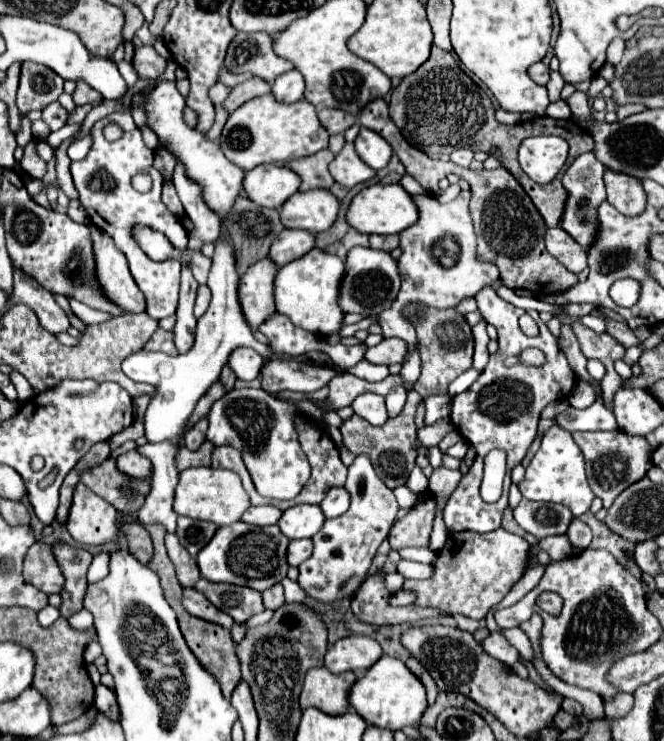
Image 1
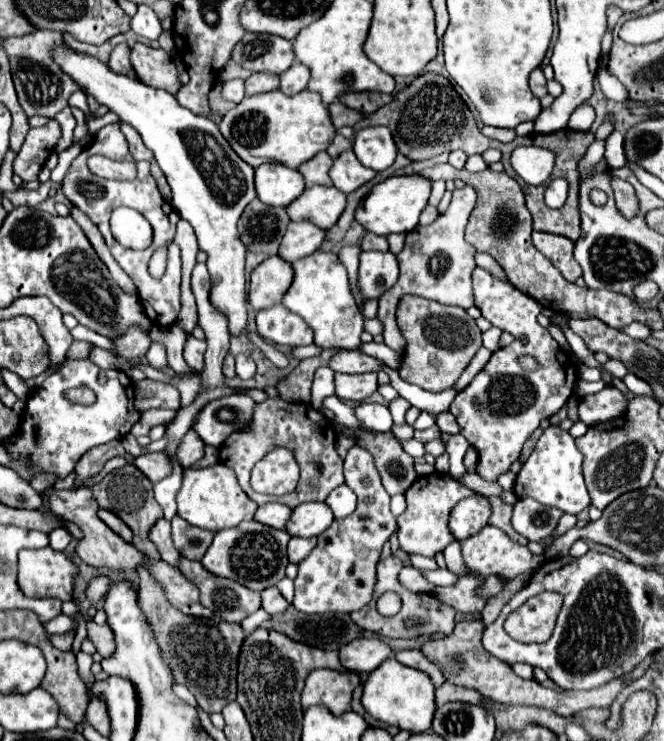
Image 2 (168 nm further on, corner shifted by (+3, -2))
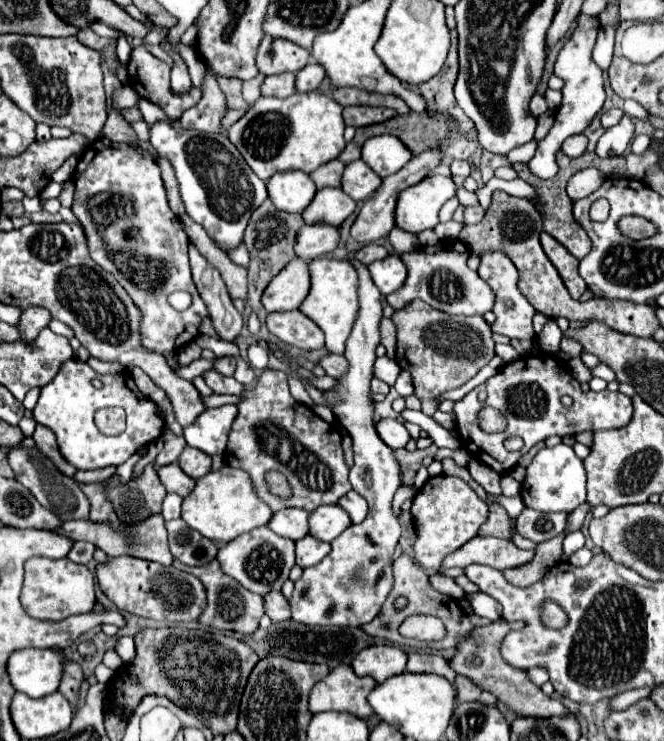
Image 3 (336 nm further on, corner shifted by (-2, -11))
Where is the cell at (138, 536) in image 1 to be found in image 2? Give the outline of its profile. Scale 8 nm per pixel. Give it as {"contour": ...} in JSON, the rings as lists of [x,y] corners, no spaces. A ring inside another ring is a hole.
{"contour":[[[98,509],[98,517],[100,517],[114,533],[118,533],[122,539],[132,541],[132,531],[128,531],[128,525],[124,525],[120,517],[116,517],[114,513],[110,513],[110,511],[106,511],[106,509]]]}

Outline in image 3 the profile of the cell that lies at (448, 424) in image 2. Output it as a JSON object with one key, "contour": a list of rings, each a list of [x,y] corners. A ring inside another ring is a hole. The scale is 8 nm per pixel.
{"contour":[[[413,300],[401,310],[395,310],[391,320],[397,326],[397,352],[395,360],[397,364],[407,370],[413,378],[415,396],[421,400],[421,410],[427,416],[433,416],[433,412],[439,408],[439,396],[463,386],[469,378],[473,378],[493,356],[493,340],[491,340],[491,326],[481,316],[451,316],[445,312],[439,312],[431,308],[427,302]]]}

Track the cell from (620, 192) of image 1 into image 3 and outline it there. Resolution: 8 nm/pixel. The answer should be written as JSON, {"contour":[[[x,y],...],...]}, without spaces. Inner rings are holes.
{"contour":[[[609,108],[609,110],[601,116],[601,126],[603,126],[603,128],[611,128],[611,126],[619,124],[619,120],[621,120],[623,116],[625,116],[623,110],[619,110],[619,108]]]}

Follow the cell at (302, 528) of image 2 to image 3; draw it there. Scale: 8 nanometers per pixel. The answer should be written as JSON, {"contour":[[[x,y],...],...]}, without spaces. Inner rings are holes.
{"contour":[[[337,504],[321,506],[309,514],[309,534],[323,542],[331,542],[351,524],[349,514]]]}

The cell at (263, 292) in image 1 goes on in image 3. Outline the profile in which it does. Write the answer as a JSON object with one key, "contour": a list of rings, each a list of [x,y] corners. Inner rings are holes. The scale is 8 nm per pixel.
{"contour":[[[299,258],[289,262],[283,272],[269,282],[269,288],[263,292],[263,308],[267,312],[297,310],[309,292],[309,268]]]}

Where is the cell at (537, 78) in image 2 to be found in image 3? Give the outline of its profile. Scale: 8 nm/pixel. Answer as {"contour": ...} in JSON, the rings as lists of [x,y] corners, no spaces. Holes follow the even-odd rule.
{"contour":[[[535,94],[529,102],[529,110],[533,116],[541,116],[545,110],[547,110],[547,102],[545,102],[545,96],[543,94]]]}

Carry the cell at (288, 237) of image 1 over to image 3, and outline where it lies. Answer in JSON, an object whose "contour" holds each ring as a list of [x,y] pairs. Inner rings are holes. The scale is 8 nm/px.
{"contour":[[[313,224],[313,226],[303,226],[301,232],[297,234],[295,252],[297,258],[311,262],[319,256],[333,252],[337,244],[339,244],[339,230],[335,226]]]}

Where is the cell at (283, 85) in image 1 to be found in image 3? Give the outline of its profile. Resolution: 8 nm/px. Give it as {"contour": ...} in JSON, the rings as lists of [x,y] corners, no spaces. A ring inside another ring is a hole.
{"contour":[[[309,62],[301,72],[297,72],[295,90],[297,92],[313,92],[313,90],[317,90],[317,86],[321,84],[323,78],[325,78],[323,66],[315,64],[315,62]]]}

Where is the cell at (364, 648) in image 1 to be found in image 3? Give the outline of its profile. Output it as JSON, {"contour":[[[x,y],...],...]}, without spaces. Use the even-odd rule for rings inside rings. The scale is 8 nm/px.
{"contour":[[[369,646],[361,650],[351,666],[357,676],[371,676],[375,682],[383,682],[393,674],[405,670],[407,654],[399,646]]]}

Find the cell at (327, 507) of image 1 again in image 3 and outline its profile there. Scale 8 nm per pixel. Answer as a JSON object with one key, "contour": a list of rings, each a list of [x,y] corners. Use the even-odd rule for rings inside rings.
{"contour":[[[349,492],[349,494],[345,494],[339,502],[337,502],[341,508],[345,508],[345,512],[349,514],[349,518],[351,518],[351,522],[353,524],[359,524],[359,522],[363,522],[365,520],[365,516],[367,516],[367,502],[365,502],[365,498],[361,498],[357,492]]]}

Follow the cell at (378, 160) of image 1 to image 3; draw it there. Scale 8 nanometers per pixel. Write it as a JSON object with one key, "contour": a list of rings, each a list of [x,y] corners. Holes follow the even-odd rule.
{"contour":[[[389,134],[371,136],[365,140],[361,150],[361,160],[381,178],[401,170],[411,160],[411,156],[413,154],[403,146],[403,142]]]}

